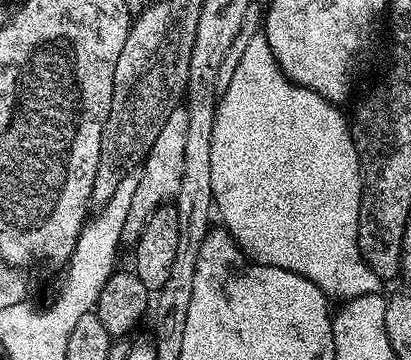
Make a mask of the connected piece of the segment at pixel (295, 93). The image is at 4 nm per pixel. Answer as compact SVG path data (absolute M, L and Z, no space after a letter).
M258 33L243 44L238 69L234 69L230 85L222 89L210 145L213 204L237 247L266 267L293 271L314 281L332 301L375 295L382 287L381 279L360 255L358 221L364 181L352 127L340 110L329 99L288 79L276 64L266 37Z

